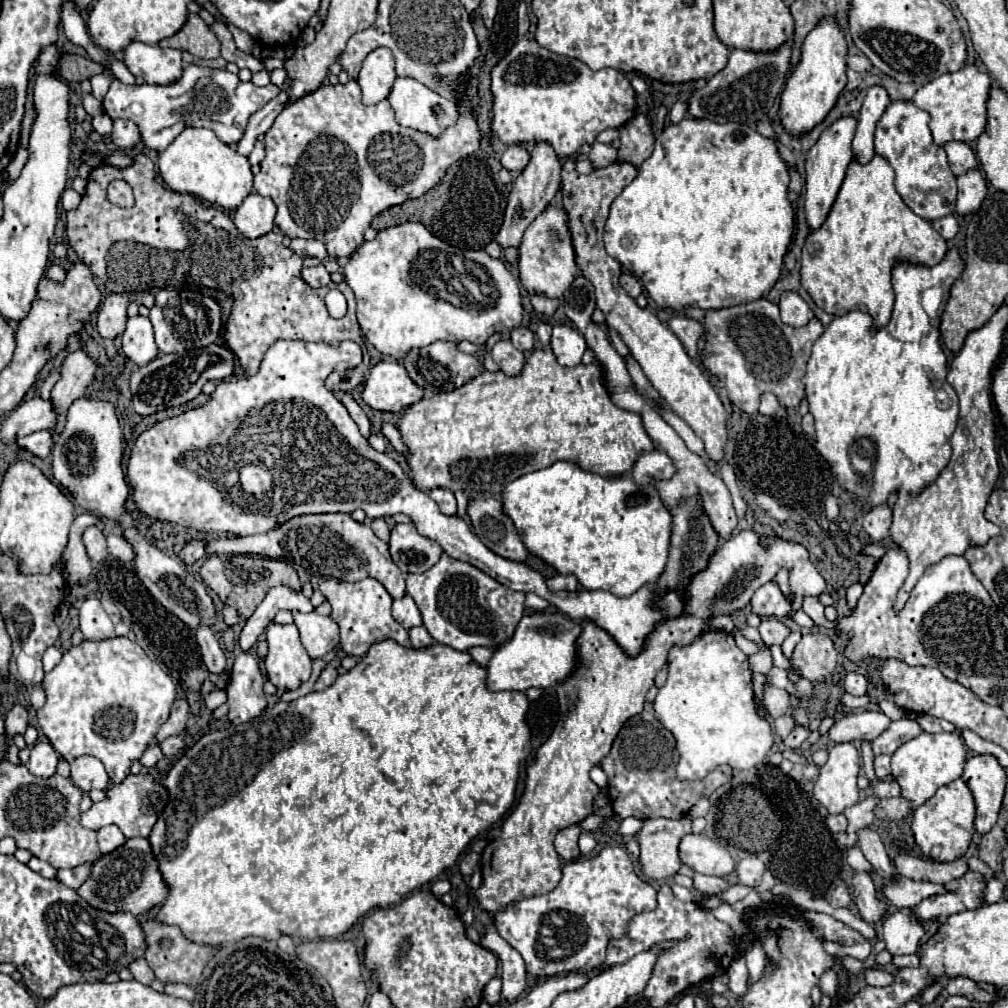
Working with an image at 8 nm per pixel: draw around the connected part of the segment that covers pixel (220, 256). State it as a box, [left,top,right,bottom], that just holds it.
[66,154,370,392]

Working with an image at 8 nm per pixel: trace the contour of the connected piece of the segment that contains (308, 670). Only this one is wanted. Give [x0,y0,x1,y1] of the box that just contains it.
[264,624,312,690]

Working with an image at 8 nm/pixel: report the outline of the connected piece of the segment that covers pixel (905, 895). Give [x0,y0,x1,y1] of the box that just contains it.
[882,878,946,908]

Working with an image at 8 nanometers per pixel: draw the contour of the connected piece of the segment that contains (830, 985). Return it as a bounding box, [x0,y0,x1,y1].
[820,970,838,998]

